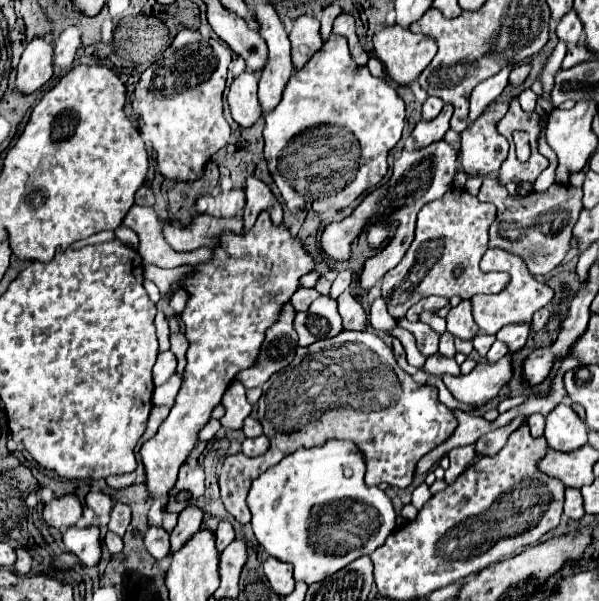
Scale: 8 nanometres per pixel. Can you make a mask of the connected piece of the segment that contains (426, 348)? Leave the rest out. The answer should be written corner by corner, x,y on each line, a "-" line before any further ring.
404,316
402,318
396,318
396,322
410,330
414,336
416,336
416,344
418,344
418,350
424,354
424,356
430,356
430,354
436,354
438,352
438,338
440,334
436,334
428,324
422,324
422,322
412,322
406,320

